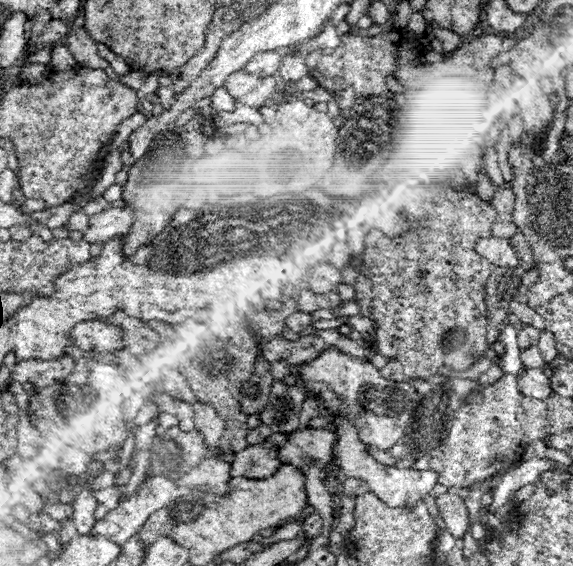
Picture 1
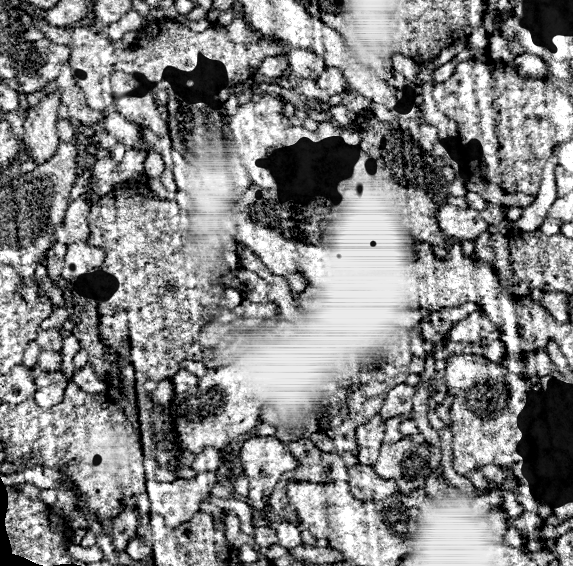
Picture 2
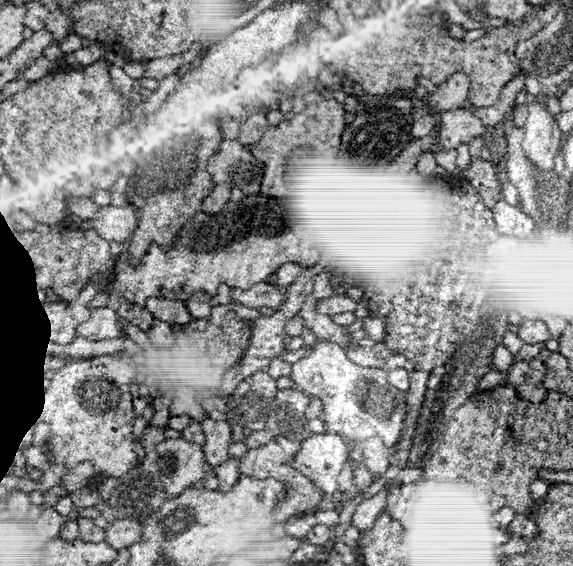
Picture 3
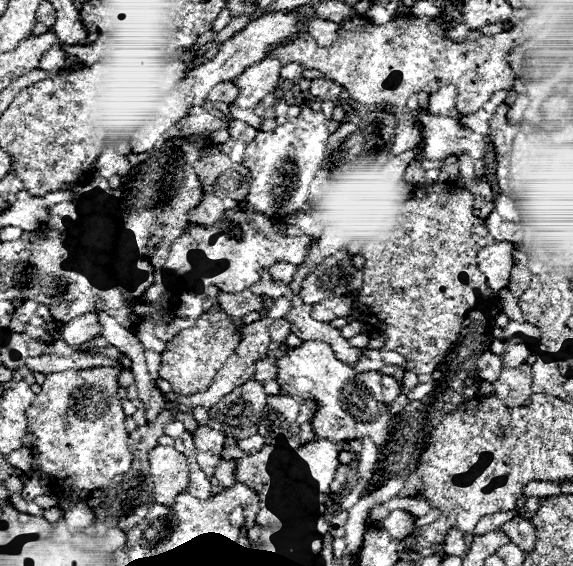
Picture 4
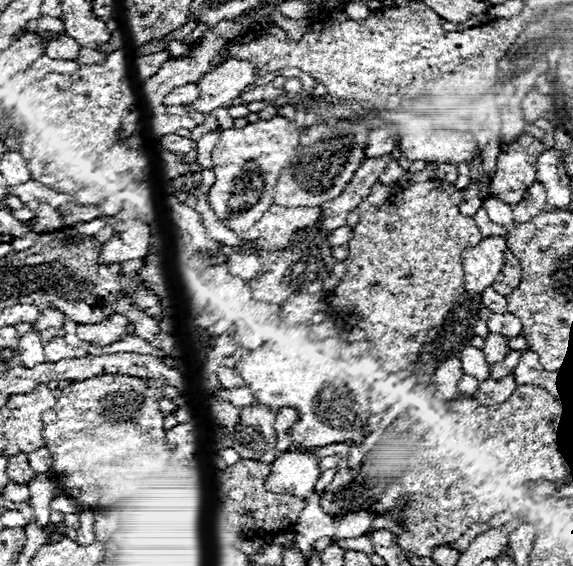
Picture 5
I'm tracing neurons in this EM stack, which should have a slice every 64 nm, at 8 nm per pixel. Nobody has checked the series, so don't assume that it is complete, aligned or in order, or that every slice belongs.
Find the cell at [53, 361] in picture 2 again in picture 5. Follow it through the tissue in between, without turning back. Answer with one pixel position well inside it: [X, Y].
[496, 348]

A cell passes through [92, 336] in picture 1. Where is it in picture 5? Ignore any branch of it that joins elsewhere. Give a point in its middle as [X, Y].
[108, 332]

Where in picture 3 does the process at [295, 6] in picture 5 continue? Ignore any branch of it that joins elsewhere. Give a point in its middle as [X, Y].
[329, 18]

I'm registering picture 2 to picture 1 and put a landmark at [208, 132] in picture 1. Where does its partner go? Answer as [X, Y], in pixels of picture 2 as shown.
[356, 125]

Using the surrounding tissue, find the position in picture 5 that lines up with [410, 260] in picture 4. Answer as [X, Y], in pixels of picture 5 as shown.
[390, 256]

